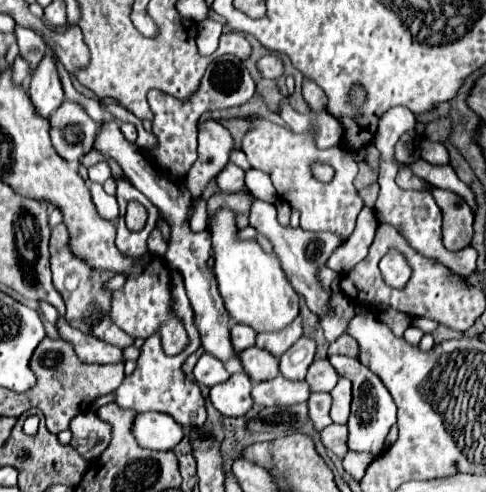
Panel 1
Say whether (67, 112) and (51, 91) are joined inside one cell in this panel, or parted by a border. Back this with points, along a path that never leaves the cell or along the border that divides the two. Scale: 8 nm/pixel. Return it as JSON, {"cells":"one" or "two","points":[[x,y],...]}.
{"cells":"two","points":[[48,119],[66,101]]}

